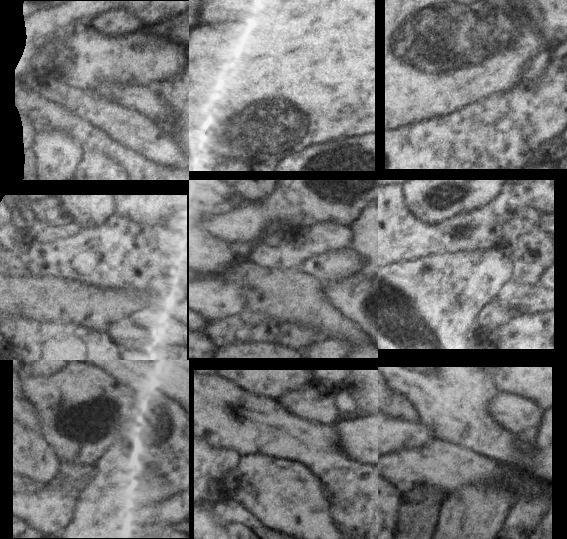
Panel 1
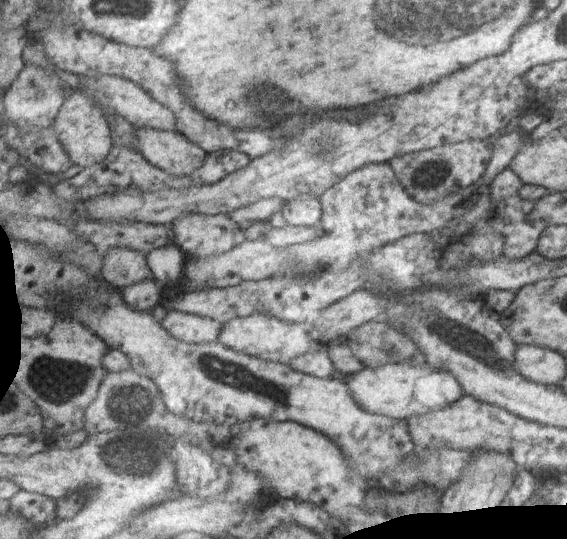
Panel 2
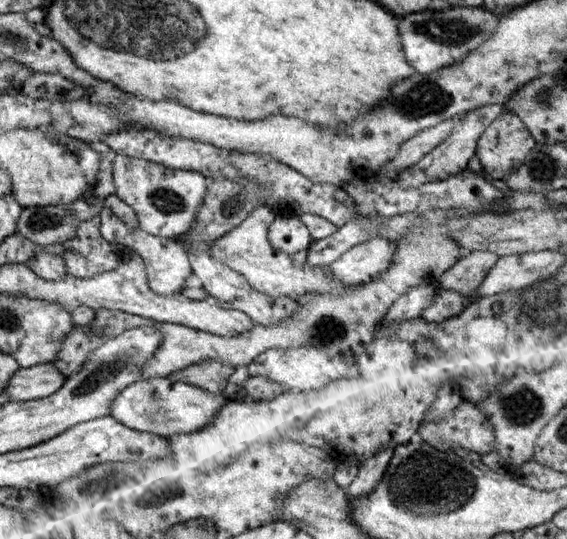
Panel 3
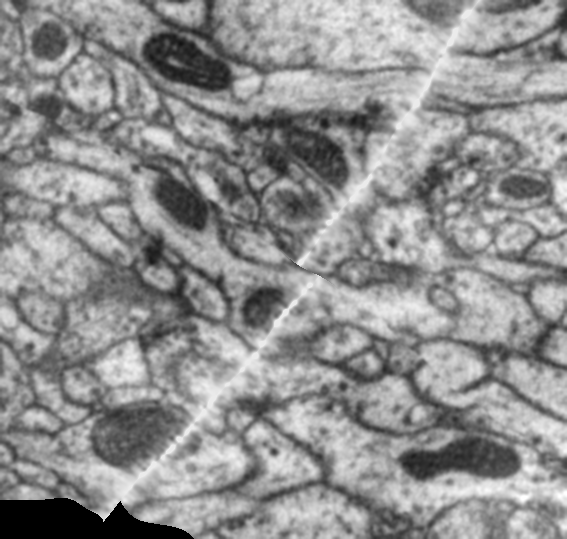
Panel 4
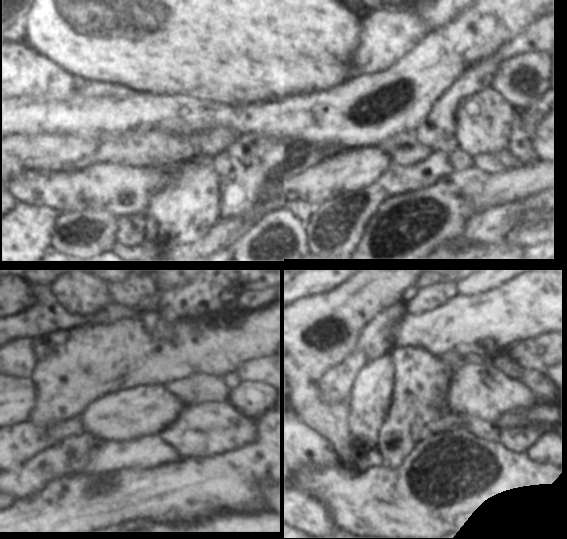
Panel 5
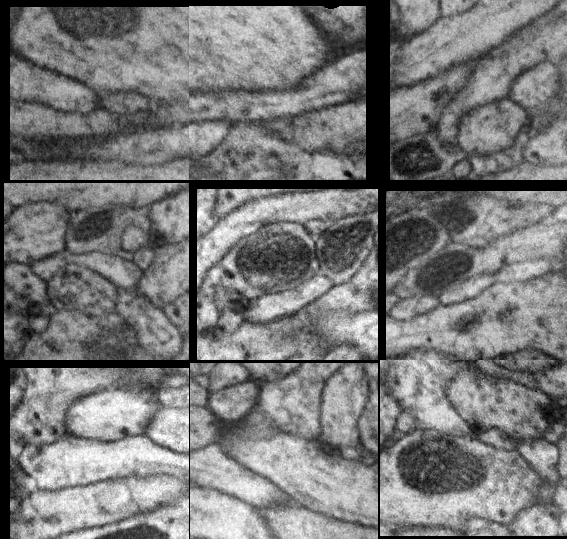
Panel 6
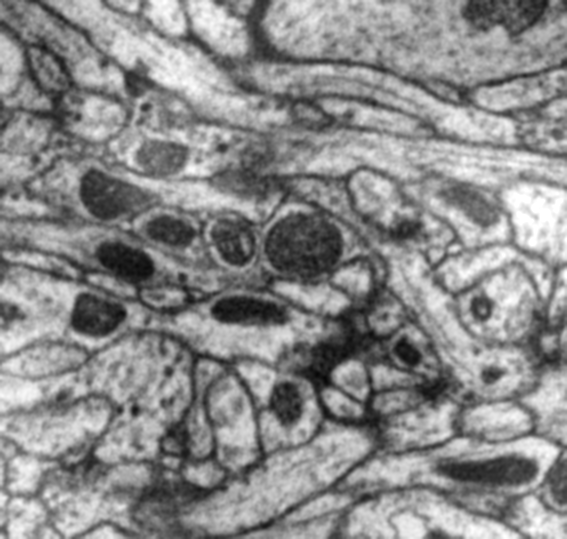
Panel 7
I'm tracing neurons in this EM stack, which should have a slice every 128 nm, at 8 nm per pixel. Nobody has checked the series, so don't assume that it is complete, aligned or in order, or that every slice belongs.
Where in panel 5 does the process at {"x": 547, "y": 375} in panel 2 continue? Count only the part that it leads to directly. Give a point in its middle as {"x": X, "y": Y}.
{"x": 4, "y": 401}

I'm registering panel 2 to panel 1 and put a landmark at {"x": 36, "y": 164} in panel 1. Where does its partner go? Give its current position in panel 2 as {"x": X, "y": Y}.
{"x": 8, "y": 128}

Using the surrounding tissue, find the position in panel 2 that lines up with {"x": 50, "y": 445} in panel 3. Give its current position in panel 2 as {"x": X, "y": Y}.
{"x": 536, "y": 429}

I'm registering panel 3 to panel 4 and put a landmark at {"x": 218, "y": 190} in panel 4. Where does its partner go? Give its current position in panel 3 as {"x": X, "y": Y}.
{"x": 359, "y": 228}

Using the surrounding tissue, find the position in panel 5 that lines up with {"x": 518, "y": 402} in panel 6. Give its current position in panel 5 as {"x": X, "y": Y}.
{"x": 530, "y": 399}

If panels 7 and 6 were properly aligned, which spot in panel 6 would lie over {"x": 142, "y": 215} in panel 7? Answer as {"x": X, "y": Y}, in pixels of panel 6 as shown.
{"x": 426, "y": 227}

